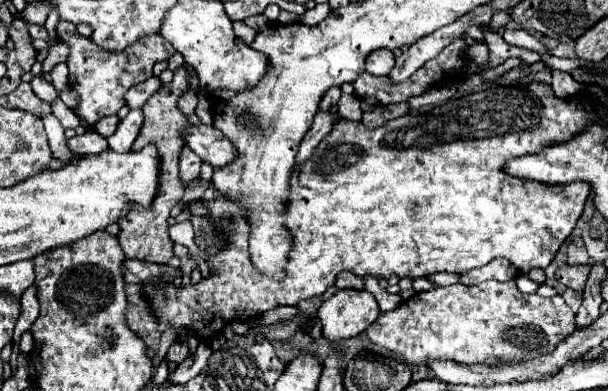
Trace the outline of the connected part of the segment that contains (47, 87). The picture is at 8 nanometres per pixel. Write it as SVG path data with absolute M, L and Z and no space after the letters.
M35 76L35 78L31 80L31 90L33 90L41 100L45 100L45 102L53 102L53 100L57 98L57 92L55 92L53 84L49 84L43 76Z

